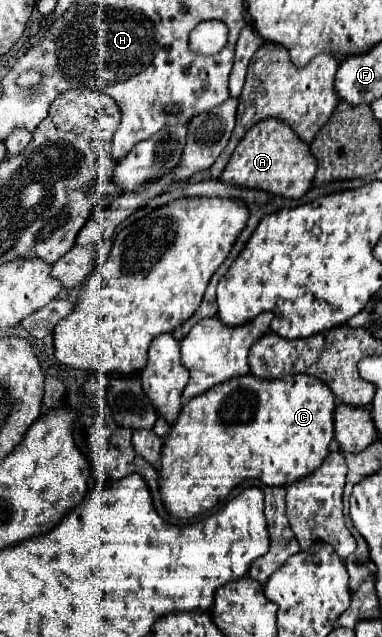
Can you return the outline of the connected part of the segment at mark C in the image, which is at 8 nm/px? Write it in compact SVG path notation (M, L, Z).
M245 374L245 376L237 376L231 378L227 382L221 382L217 386L213 386L213 390L207 390L205 394L199 394L197 398L189 400L179 418L173 422L169 436L165 438L165 446L161 452L161 500L165 504L165 508L177 516L177 518L189 518L195 514L201 514L209 508L213 508L219 500L223 500L239 482L243 482L245 478L259 478L265 486L285 486L291 482L297 482L301 478L305 478L307 474L311 474L313 470L317 470L317 466L321 466L321 462L327 458L329 454L329 442L333 440L333 412L335 412L335 396L329 390L329 386L325 386L325 382L307 376L307 374L291 374L285 378L277 378L277 380L261 380L255 378L253 374Z

